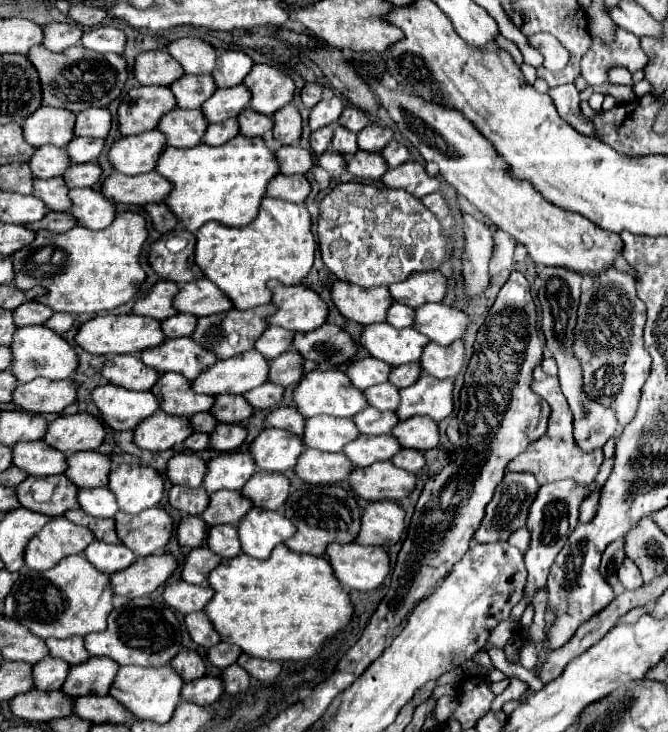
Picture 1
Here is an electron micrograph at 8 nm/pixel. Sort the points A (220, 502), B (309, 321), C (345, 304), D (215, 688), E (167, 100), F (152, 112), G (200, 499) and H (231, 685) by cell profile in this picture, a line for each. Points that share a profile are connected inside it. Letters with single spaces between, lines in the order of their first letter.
A
B
C
D
E F
G
H

